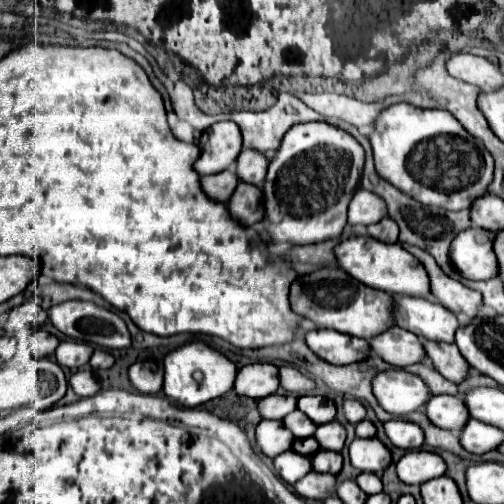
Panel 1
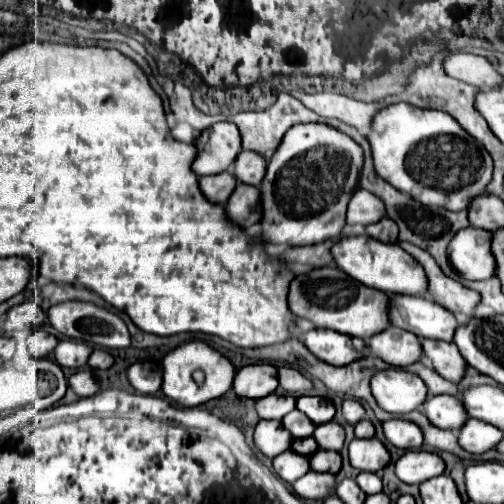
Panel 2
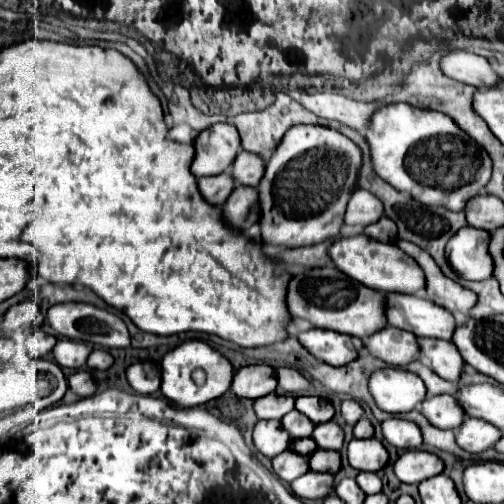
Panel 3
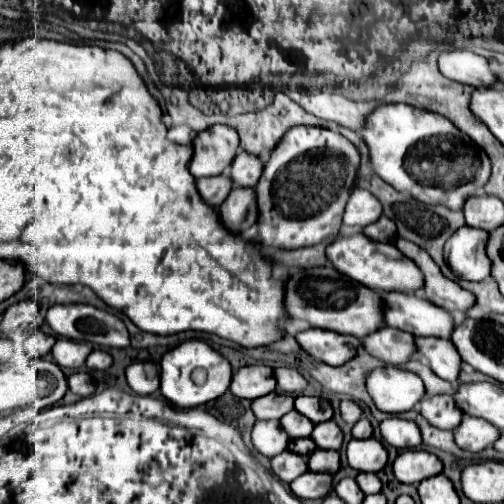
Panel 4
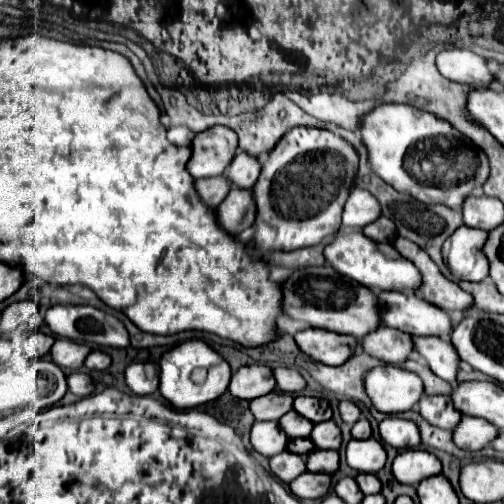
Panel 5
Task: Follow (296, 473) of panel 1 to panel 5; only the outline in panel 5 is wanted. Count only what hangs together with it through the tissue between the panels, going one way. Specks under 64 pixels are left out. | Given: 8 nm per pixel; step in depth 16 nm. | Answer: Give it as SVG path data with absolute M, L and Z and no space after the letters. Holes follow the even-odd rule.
M284 450L270 458L270 470L274 476L278 476L282 482L288 484L306 470L306 462L304 462L304 456Z

